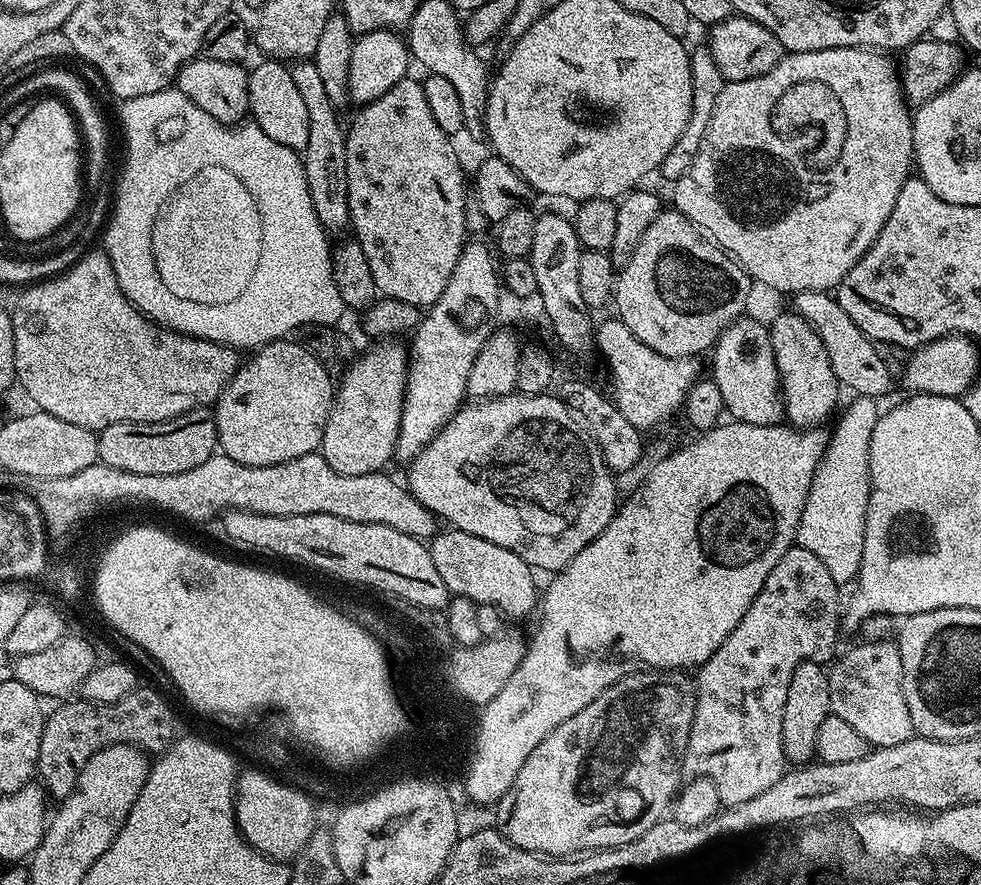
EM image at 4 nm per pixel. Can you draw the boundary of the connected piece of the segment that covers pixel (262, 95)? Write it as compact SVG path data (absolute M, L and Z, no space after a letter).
M268 58L265 64L254 67L248 73L248 111L251 119L266 134L266 138L274 138L274 142L282 142L282 146L303 153L306 138L310 138L310 117L306 115L306 106L298 95L298 86L294 86L294 78L281 61Z

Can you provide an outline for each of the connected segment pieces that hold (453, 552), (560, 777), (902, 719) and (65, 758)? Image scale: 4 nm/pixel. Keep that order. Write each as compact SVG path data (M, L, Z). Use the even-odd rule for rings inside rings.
M447 531L432 537L430 551L434 570L438 570L452 596L465 596L478 606L489 604L512 620L520 620L537 611L538 588L536 592L536 580L532 577L535 575L527 562L518 558L518 554L494 542L486 542L486 538L478 538L474 534Z
M634 670L629 676L615 680L605 692L598 694L598 698L594 698L594 702L590 702L590 706L578 710L578 714L574 714L574 718L562 722L562 726L555 728L532 751L530 758L526 758L526 762L522 762L522 770L518 770L510 790L506 790L506 794L500 799L499 804L495 805L494 812L496 812L497 820L495 823L498 825L499 832L514 846L518 846L522 850L543 852L546 856L571 858L577 854L594 852L598 848L617 848L626 842L634 842L634 838L638 838L638 834L644 833L645 830L650 830L650 826L654 826L654 822L665 819L682 784L682 761L696 713L696 686L693 677L688 675L689 673L684 670ZM623 788L633 788L636 791L636 812L628 812L625 816L620 813L620 791Z
M891 641L862 642L842 658L837 657L828 672L831 715L853 726L871 747L900 745L915 735L913 719L901 686L899 647Z
M137 687L126 698L109 704L92 704L83 698L57 704L60 705L53 712L47 713L36 759L39 783L56 802L74 791L81 768L98 750L115 744L132 744L145 754L159 754L167 752L178 736L171 706L152 688Z

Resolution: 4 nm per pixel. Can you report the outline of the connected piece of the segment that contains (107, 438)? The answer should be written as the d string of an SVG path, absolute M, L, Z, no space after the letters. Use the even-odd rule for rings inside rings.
M195 408L193 412L184 412L172 420L139 424L138 422L118 422L99 429L96 438L96 454L99 463L110 466L114 470L122 470L130 474L182 474L186 470L194 470L194 466L202 466L211 456L217 455L216 418L208 408Z

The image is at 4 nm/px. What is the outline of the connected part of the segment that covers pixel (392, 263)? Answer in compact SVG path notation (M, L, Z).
M405 78L398 83L382 98L374 102L363 105L360 112L349 123L346 128L344 141L346 142L346 178L348 179L348 201L350 202L351 231L356 231L355 243L362 246L362 254L366 254L366 262L370 262L370 274L374 274L377 293L381 297L398 302L406 302L417 306L431 306L450 282L454 274L454 266L458 266L458 258L462 254L466 237L469 235L466 218L467 208L470 205L468 199L464 197L464 168L460 165L460 156L456 153L456 148L452 145L453 137L438 126L434 120L434 114L430 114L430 106L426 104L426 94L423 83L419 79Z

